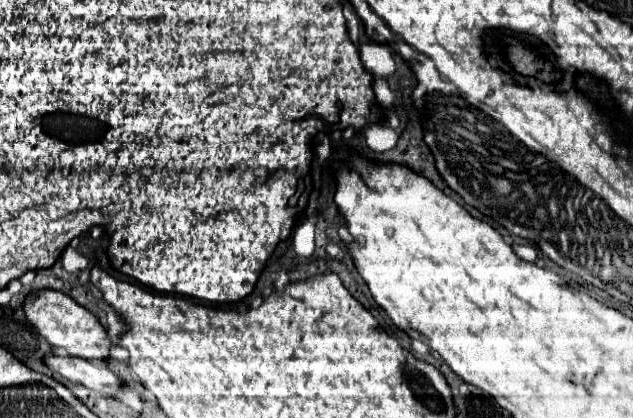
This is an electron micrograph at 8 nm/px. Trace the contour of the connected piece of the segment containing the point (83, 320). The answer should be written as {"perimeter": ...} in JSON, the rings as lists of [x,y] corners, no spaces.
{"perimeter":[[[37,290],[29,294],[25,300],[25,316],[27,320],[39,330],[43,338],[55,348],[63,348],[69,356],[77,358],[89,358],[89,360],[107,360],[111,338],[107,336],[107,330],[99,324],[99,320],[79,306],[71,296],[57,292],[57,290]]]}

